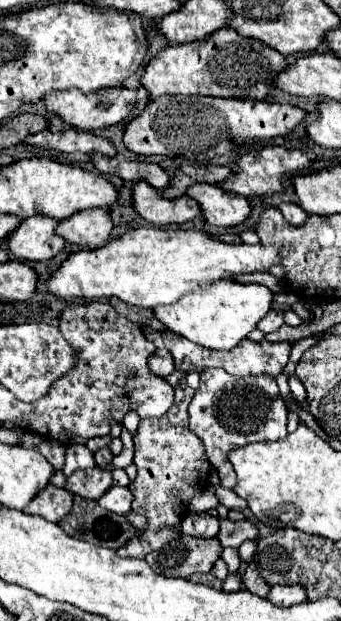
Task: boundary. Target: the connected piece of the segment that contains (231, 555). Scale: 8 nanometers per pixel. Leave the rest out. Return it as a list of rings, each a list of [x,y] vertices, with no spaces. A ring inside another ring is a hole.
[[[225,548],[225,550],[223,550],[223,554],[221,554],[221,558],[223,558],[223,560],[225,560],[225,564],[229,566],[229,574],[235,574],[235,572],[239,570],[241,560],[239,560],[239,554],[237,554],[237,550],[235,550],[235,548]]]

